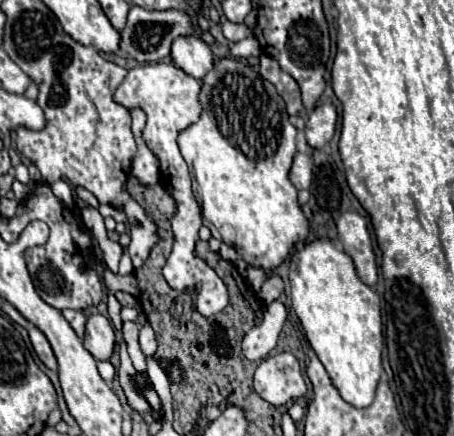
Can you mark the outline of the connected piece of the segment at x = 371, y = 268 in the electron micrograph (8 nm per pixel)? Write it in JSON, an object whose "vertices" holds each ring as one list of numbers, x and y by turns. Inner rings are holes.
{"vertices":[[345,211,337,221,337,231,345,253,353,259,359,279,373,287,377,283,377,263,367,231,367,221,357,211]]}

